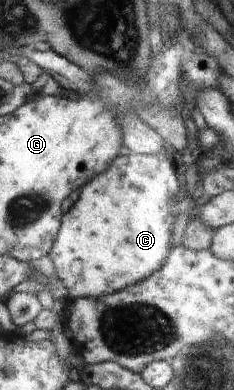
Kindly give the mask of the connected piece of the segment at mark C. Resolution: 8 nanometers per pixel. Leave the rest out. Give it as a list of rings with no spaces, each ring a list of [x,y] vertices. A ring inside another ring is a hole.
[[[135,154],[121,155],[115,157],[110,165],[106,168],[106,171],[99,173],[97,176],[90,178],[90,181],[81,187],[80,196],[78,200],[73,203],[72,207],[65,210],[60,229],[56,234],[53,246],[51,247],[49,256],[52,259],[52,263],[55,265],[58,281],[64,283],[66,291],[70,293],[69,298],[74,297],[102,297],[102,295],[108,295],[108,293],[114,293],[115,291],[124,289],[130,285],[135,285],[142,279],[146,279],[148,275],[152,275],[154,271],[158,271],[160,267],[164,265],[168,253],[172,249],[172,230],[173,224],[177,219],[178,210],[176,208],[176,202],[181,195],[180,181],[176,176],[175,162],[171,157],[167,155],[148,155],[148,154]]]

